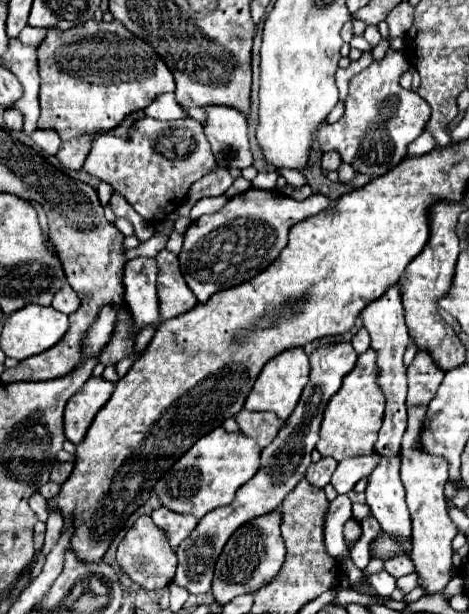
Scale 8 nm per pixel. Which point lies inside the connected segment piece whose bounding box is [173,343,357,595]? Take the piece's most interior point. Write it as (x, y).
(283, 463)

